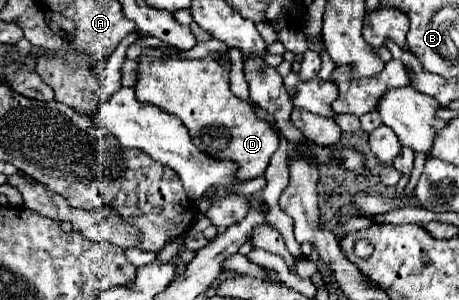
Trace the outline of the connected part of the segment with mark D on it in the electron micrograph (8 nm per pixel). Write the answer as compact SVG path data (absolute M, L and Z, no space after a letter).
M144 49L138 57L138 77L136 77L136 99L142 103L152 103L166 113L176 115L188 129L194 145L204 147L210 157L236 161L240 165L238 179L248 181L262 177L270 157L280 145L278 131L256 117L256 107L252 101L238 99L230 91L230 59L222 55L208 55L202 59L182 59L178 49Z

